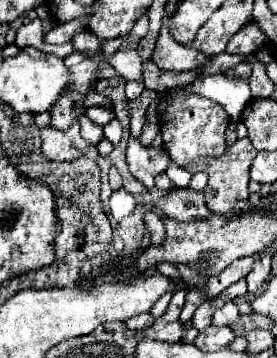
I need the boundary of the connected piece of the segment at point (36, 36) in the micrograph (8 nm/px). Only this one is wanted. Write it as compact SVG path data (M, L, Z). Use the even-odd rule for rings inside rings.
M36 18L36 20L30 20L30 22L26 22L26 24L20 26L18 36L16 36L16 46L20 46L20 48L34 46L34 48L38 48L38 50L50 52L50 44L46 44L42 38L44 38L42 20Z

